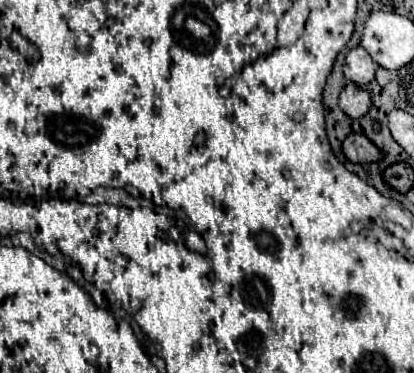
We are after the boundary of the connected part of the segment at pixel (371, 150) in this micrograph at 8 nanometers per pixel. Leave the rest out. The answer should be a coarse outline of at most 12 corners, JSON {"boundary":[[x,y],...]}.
{"boundary":[[360,133],[348,135],[342,151],[352,163],[384,159],[382,151]]}

